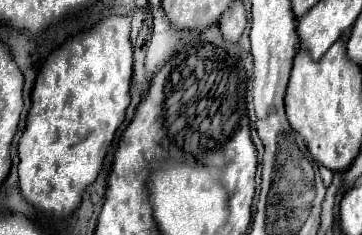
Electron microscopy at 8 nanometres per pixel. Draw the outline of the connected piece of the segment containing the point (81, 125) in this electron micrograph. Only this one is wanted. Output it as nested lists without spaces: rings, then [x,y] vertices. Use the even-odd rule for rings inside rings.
[[[111,16],[101,20],[95,28],[67,40],[47,58],[35,80],[27,128],[17,146],[21,194],[39,212],[69,218],[79,208],[85,188],[97,180],[115,132],[125,120],[131,76],[133,48],[129,40],[129,18],[125,16]]]

